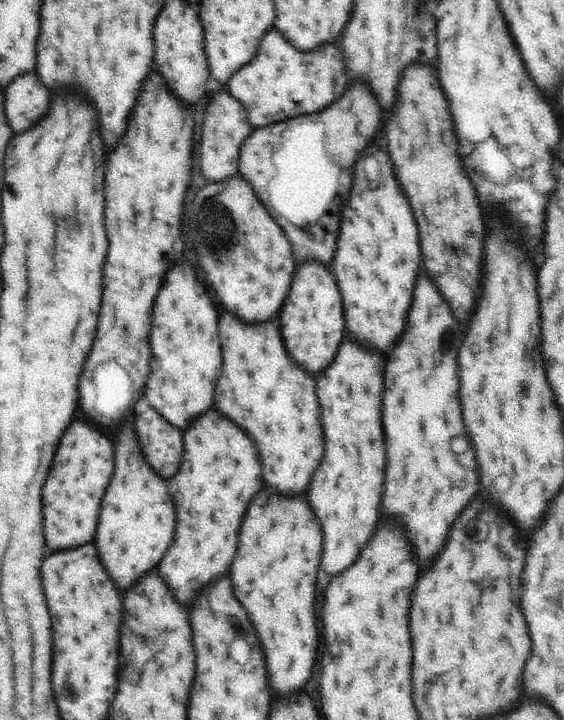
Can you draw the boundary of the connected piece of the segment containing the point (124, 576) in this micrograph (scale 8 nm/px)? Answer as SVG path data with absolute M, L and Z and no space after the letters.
M138 411L134 412L134 416L116 434L114 476L106 488L96 530L96 548L102 564L118 582L120 590L130 588L142 574L160 564L172 544L176 528L176 510L172 498L168 496L168 480L158 476L142 454L135 431L137 414Z

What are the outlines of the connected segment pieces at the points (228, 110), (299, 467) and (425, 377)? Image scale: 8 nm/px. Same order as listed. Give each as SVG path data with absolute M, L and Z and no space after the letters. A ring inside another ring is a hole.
M226 86L214 93L212 102L206 108L204 114L204 130L202 130L202 142L200 144L200 160L202 160L202 172L208 180L220 182L239 170L240 147L244 140L252 134L253 126L248 118L245 106L240 100L227 90Z
M224 312L220 316L220 342L222 342L222 356L224 364L220 368L220 378L216 382L216 408L234 420L240 428L252 436L262 456L264 480L268 486L276 488L278 492L286 492L288 496L302 494L316 468L324 456L324 430L320 424L320 402L316 396L316 378L302 370L286 352L284 340L280 334L280 326L274 320L266 320L262 324L246 324L236 318L232 312Z
M420 270L416 288L414 288L414 302L410 306L408 312L408 322L406 328L400 336L400 340L396 342L396 346L392 348L392 352L388 350L388 366L386 366L386 374L384 374L384 396L382 396L382 418L384 418L384 440L386 440L386 450L388 450L388 466L386 466L386 480L384 480L384 496L382 496L382 508L386 516L396 516L408 530L408 538L418 554L418 560L422 564L430 564L434 560L434 556L440 552L440 548L446 544L446 536L450 526L454 524L454 520L460 516L460 512L464 510L464 506L480 492L480 482L478 482L478 462L476 462L476 452L474 446L470 444L468 432L464 428L464 420L462 420L462 404L460 404L460 374L458 374L458 348L462 346L464 340L464 332L460 328L460 324L456 322L456 318L450 312L448 302L442 298L442 294L438 292L436 284L430 280L430 276L426 274L426 270ZM454 442L464 442L464 452L456 452L452 450L454 446L462 446L462 444L454 444Z

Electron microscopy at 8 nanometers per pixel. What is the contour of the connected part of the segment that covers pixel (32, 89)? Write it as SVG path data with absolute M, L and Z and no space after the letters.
M26 72L12 80L6 88L6 116L16 134L26 132L32 128L40 116L48 112L50 106L50 92L40 82L36 72Z

